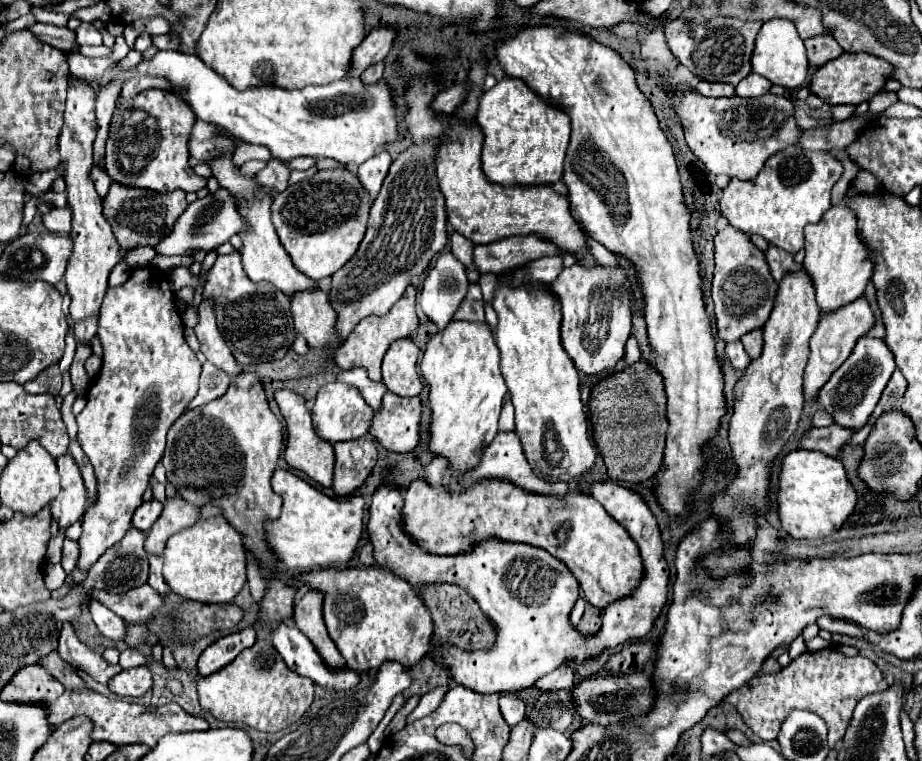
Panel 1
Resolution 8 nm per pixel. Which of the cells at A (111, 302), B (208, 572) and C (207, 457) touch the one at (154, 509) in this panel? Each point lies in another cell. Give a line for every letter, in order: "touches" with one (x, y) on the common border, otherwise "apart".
A: touches (133, 515)
B: apart
C: apart

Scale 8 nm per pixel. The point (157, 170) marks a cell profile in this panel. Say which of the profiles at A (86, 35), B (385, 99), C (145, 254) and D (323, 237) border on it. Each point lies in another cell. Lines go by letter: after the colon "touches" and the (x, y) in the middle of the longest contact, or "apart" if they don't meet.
A: apart
B: touches (185, 102)
C: apart
D: apart

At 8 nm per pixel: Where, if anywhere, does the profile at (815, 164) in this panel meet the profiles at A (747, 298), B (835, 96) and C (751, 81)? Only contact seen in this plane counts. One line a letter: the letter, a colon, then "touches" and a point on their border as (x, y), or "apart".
A: touches (740, 230)
B: apart
C: apart

